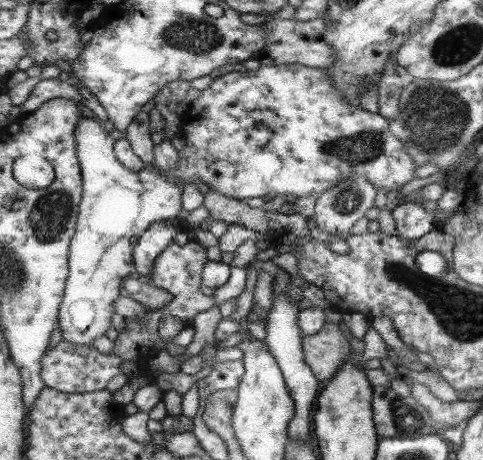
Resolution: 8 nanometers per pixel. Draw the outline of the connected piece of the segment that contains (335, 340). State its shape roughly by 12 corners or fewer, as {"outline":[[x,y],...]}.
{"outline":[[325,324],[306,336],[305,360],[332,379],[353,350],[346,330]]}

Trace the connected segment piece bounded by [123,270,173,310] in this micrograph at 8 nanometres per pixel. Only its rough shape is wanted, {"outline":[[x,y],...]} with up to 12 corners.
{"outline":[[134,270],[128,274],[123,294],[159,309],[172,294]]}

